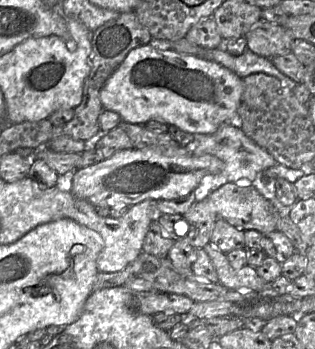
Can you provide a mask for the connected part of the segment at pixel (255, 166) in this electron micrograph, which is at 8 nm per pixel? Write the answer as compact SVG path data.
M224 123L213 134L195 134L192 143L183 147L195 156L209 154L223 161L223 170L214 177L214 189L226 182L252 185L259 172L277 164L274 157L246 136L236 123Z

